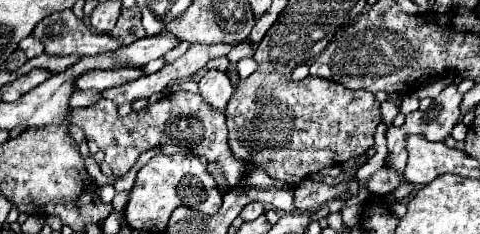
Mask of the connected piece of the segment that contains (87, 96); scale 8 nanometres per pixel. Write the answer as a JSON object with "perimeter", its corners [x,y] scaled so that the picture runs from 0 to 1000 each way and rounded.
{"perimeter":[[[160,385],[160,393],[152,393],[148,402],[148,462],[165,462],[165,453],[194,453],[194,436],[202,427],[202,410],[206,410],[206,393],[194,393],[194,385],[177,385],[177,393],[169,393],[169,385]]]}

